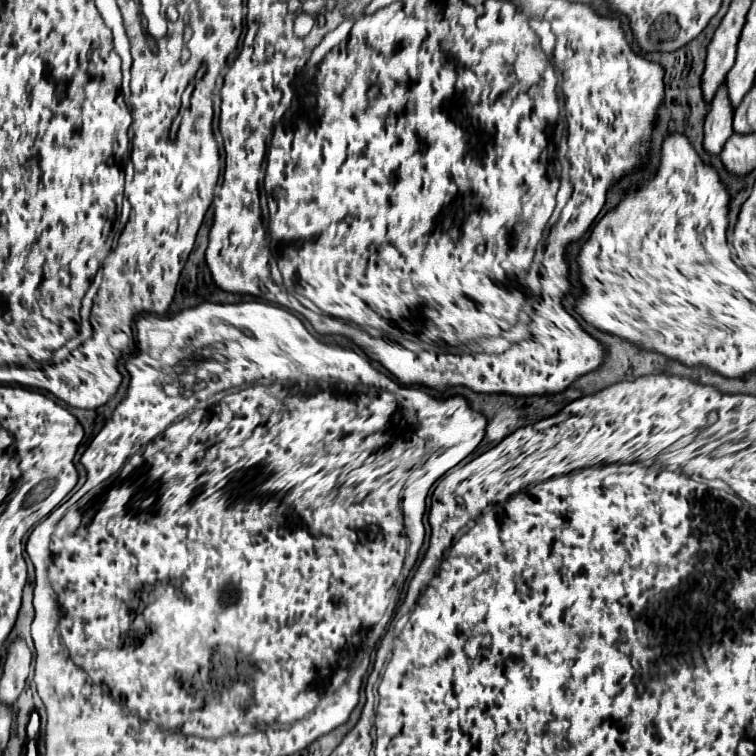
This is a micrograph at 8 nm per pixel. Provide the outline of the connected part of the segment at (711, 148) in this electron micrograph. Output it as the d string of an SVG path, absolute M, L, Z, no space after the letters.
M722 86L712 100L712 108L704 122L704 150L708 154L714 154L714 156L720 154L722 146L726 144L730 134L734 134L732 116L734 116L734 110L730 108L730 102L726 96L726 86Z

